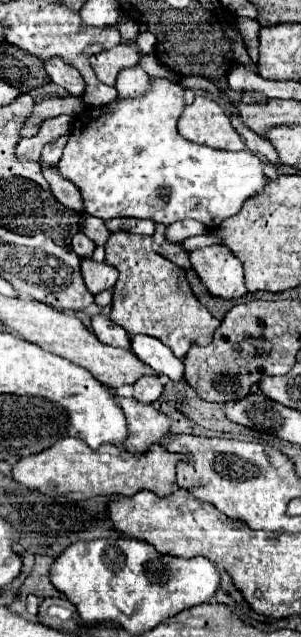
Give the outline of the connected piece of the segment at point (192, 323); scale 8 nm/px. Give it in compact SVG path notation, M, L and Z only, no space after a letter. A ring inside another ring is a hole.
M113 233L105 245L105 263L119 271L119 279L113 287L111 321L121 325L129 333L143 333L165 343L175 357L183 359L191 345L209 345L219 321L197 301L193 295L185 271L171 265L165 257L151 249L151 237Z

